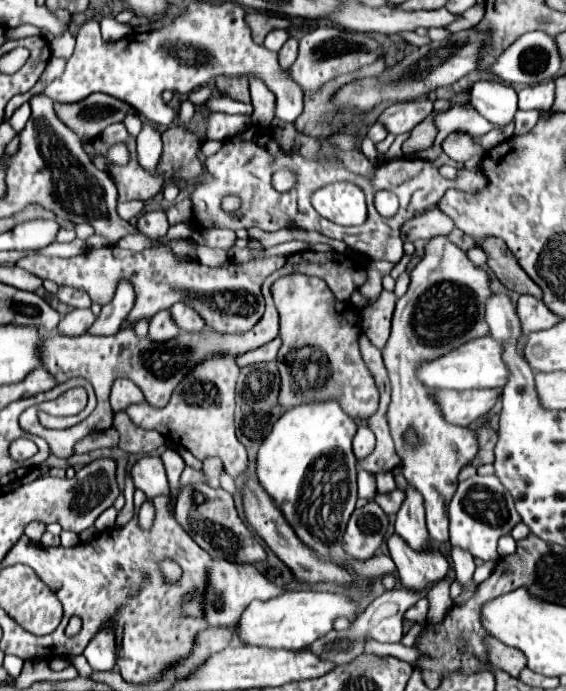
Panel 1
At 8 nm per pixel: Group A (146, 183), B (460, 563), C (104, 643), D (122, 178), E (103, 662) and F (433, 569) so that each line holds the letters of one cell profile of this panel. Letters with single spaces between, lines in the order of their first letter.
A D
B
C E
F

